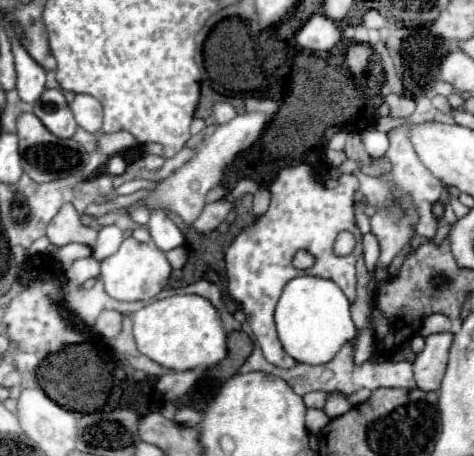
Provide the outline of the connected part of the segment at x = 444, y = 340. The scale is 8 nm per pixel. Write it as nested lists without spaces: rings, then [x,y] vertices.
[[[437,332],[425,338],[425,348],[421,354],[417,354],[413,370],[415,370],[415,382],[419,390],[439,390],[445,368],[447,368],[447,356],[453,342],[451,332]]]

